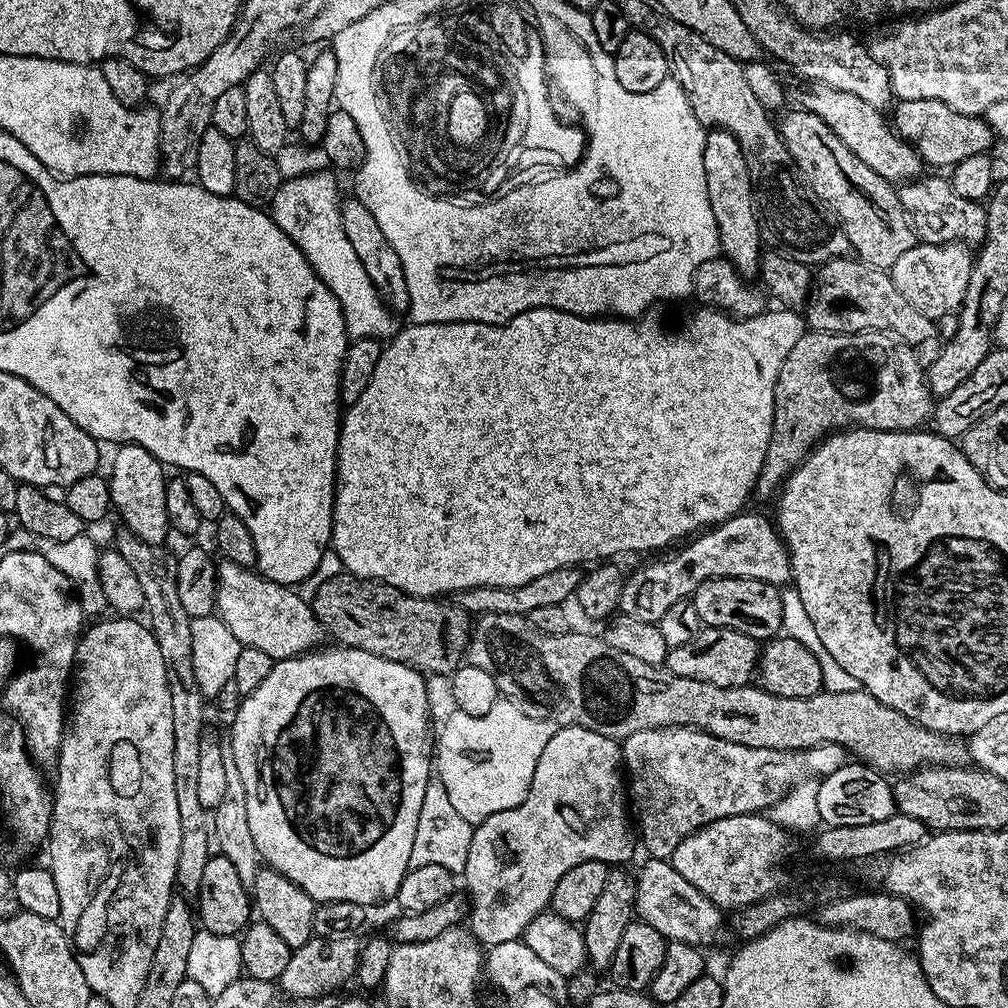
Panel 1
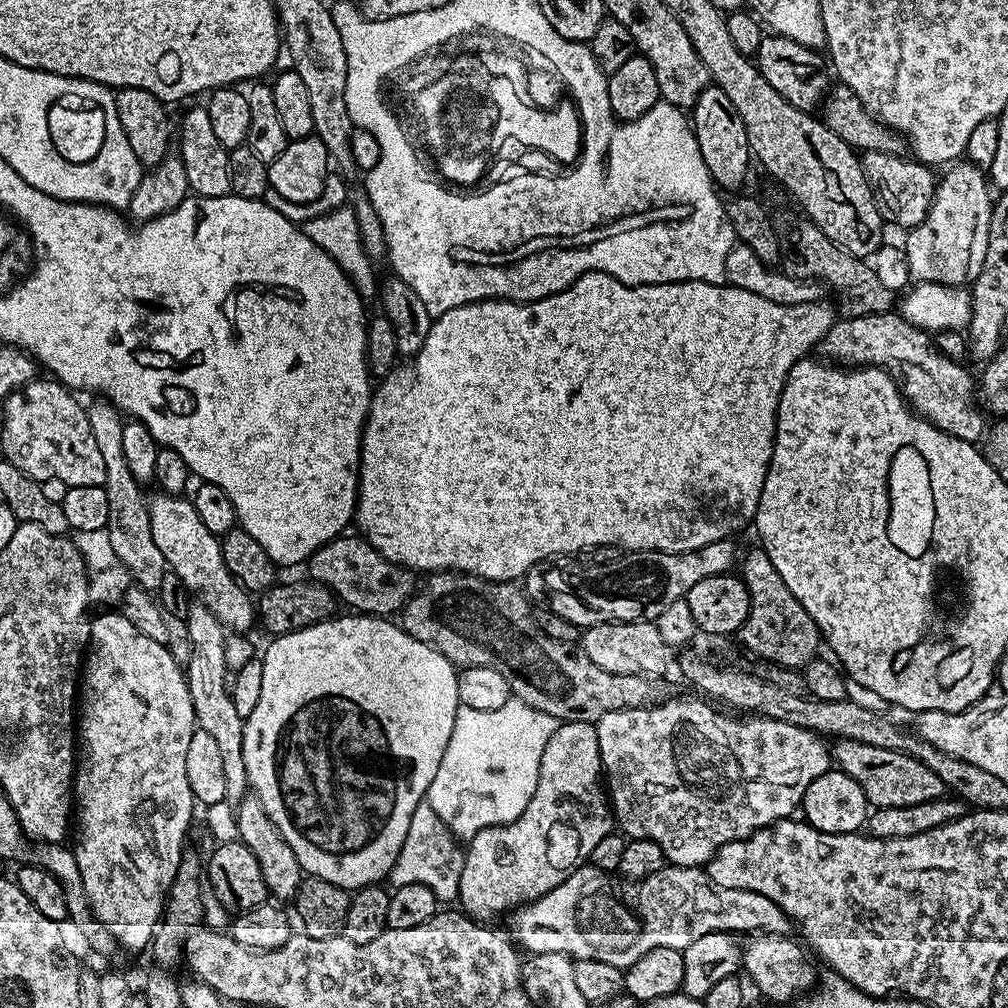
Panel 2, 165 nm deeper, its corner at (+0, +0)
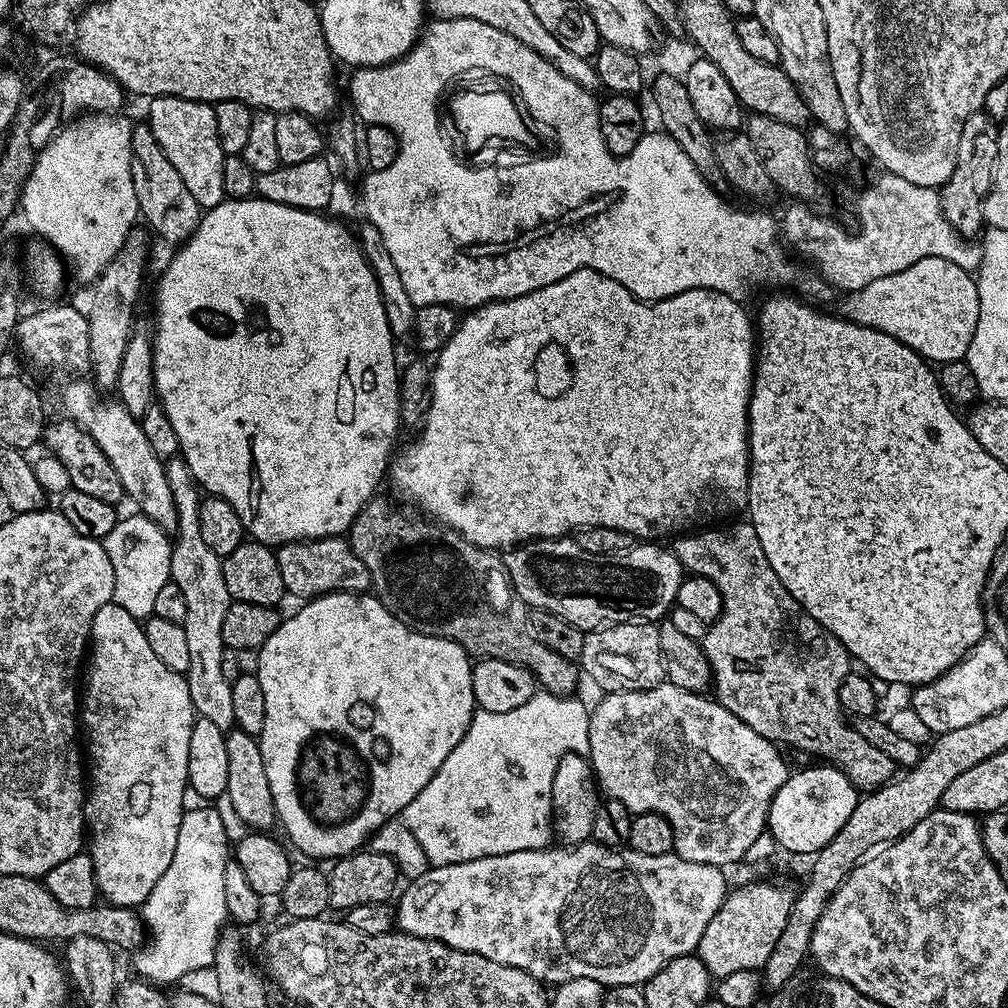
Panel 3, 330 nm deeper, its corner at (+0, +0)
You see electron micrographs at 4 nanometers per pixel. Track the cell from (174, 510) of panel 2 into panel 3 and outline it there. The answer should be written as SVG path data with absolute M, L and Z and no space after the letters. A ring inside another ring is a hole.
M72 378L65 386L60 400L64 403L63 415L82 426L98 442L102 454L114 466L118 482L122 482L127 499L137 504L139 515L153 520L159 528L169 534L175 533L178 522L178 510L174 506L174 494L170 482L166 482L165 461L154 454L146 434L142 434L139 419L120 405L119 399L103 400L101 389L88 378Z

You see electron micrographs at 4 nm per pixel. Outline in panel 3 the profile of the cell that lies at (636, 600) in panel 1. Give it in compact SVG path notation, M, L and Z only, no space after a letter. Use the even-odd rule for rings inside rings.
M557 538L554 540L530 540L526 544L517 544L516 547L507 549L503 553L502 559L506 570L510 574L510 582L514 586L514 590L523 599L529 609L541 608L550 614L558 614L562 618L566 618L566 622L570 622L574 626L585 630L595 630L605 622L608 624L631 624L633 622L656 622L661 618L667 617L671 613L676 604L676 595L678 594L678 586L684 580L686 575L684 568L678 562L675 551L671 547L663 548L660 542L637 542L627 554L621 556L611 556L610 558L602 558L598 554L586 554L586 550L582 550L582 546L578 546L575 538Z

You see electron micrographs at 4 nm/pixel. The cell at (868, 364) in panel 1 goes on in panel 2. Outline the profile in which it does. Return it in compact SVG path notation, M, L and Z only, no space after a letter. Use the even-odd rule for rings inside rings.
M899 311L879 312L865 316L845 316L837 319L834 326L820 339L818 352L821 357L840 366L871 366L885 370L904 368L902 391L913 412L917 416L929 420L938 430L950 434L954 438L962 438L966 442L976 444L983 441L986 435L985 413L978 403L978 384L962 365L951 360L944 352L939 352L932 345L933 337L924 329L914 326Z

